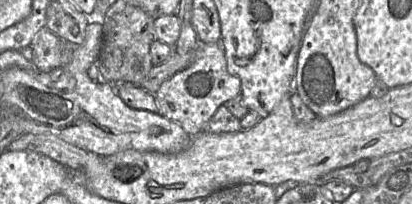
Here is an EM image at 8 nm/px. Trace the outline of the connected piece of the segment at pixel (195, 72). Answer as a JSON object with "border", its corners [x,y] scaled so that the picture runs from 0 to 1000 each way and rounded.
{"border":[[[534,206],[481,216],[466,309],[396,402],[374,471],[383,554],[437,613],[461,667],[471,667],[490,642],[495,608],[536,515],[583,466],[583,451],[583,387],[553,358]]]}

